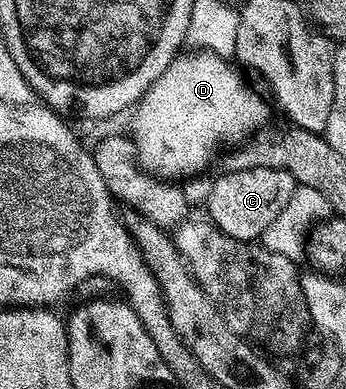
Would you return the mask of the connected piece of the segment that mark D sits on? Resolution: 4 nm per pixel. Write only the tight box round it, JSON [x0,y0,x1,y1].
[134,53,267,173]

